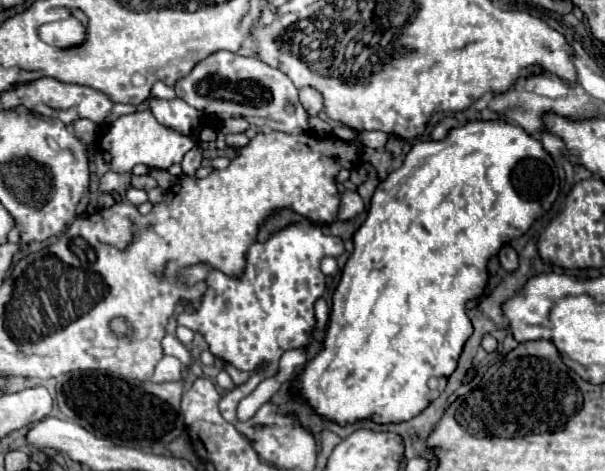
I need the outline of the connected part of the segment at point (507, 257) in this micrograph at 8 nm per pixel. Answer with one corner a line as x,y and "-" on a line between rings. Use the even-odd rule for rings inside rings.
504,246
498,254
498,260
500,260
500,266
506,270
506,272
514,272
518,268
518,256
516,252
510,248
510,246

